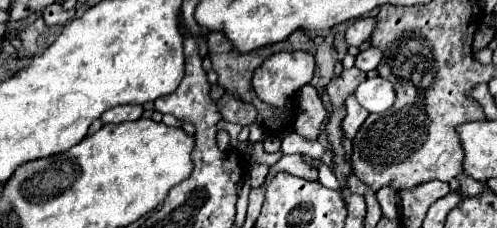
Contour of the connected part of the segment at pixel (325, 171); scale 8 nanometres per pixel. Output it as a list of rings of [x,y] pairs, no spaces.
[[[323,163],[323,167],[318,169],[318,177],[319,183],[321,183],[321,185],[325,185],[325,187],[329,187],[329,189],[337,191],[337,193],[343,193],[343,191],[339,189],[339,181],[337,181],[335,173],[333,173],[333,171],[331,171],[326,164]]]

